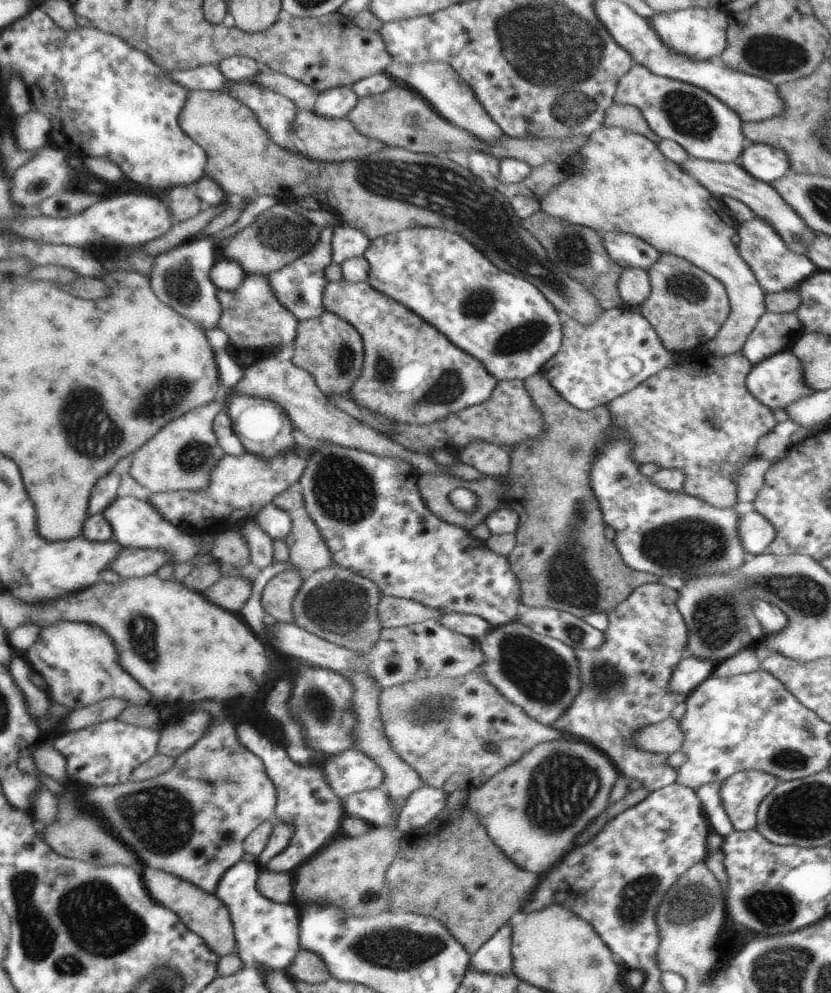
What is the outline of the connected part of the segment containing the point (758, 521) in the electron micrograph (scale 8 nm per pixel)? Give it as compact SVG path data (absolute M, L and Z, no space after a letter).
M752 503L740 504L737 510L738 523L735 523L735 530L742 550L749 555L767 553L767 545L774 537L771 524L754 511Z

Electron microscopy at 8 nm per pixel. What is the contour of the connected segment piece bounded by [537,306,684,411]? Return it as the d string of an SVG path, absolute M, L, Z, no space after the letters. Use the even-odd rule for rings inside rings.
M626 306L604 310L604 312L600 315L600 318L590 325L579 324L578 321L573 319L565 320L562 326L562 333L563 340L561 346L558 348L557 354L555 354L555 356L553 356L553 358L551 358L551 360L549 360L549 362L547 362L537 373L543 375L545 380L548 380L551 388L554 388L555 392L558 393L564 401L580 411L588 411L589 409L601 405L607 406L607 404L611 403L614 399L617 399L619 395L623 395L627 391L634 389L638 384L645 382L651 375L654 375L667 367L676 367L677 365L684 363L683 354L675 354L673 350L667 349L665 344L661 341L660 335L655 332L650 323L646 321L642 315L637 312L637 310Z

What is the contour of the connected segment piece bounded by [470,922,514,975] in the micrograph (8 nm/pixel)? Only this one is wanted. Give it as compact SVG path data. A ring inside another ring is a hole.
M513 922L505 923L474 955L471 967L497 973L514 975L510 957L510 934Z

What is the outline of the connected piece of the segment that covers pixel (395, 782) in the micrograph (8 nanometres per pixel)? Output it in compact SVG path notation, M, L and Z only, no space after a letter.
M347 669L341 672L348 677L354 684L354 701L352 702L354 714L358 719L358 723L354 728L354 745L351 749L364 752L367 756L382 768L385 774L385 782L383 788L388 794L394 806L401 811L406 806L407 799L414 794L415 791L429 786L423 780L423 777L414 770L414 768L392 747L392 744L386 734L386 728L382 722L382 714L380 712L380 694L383 686L376 681L367 671L356 671L355 669Z

